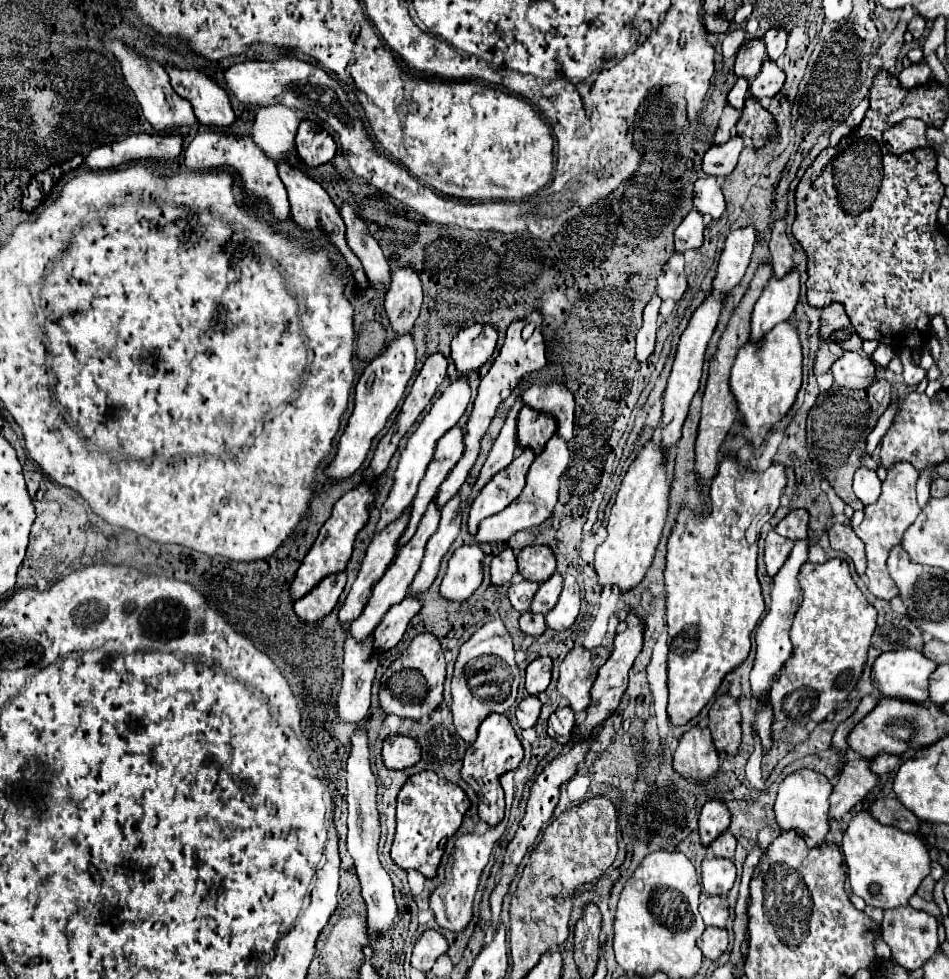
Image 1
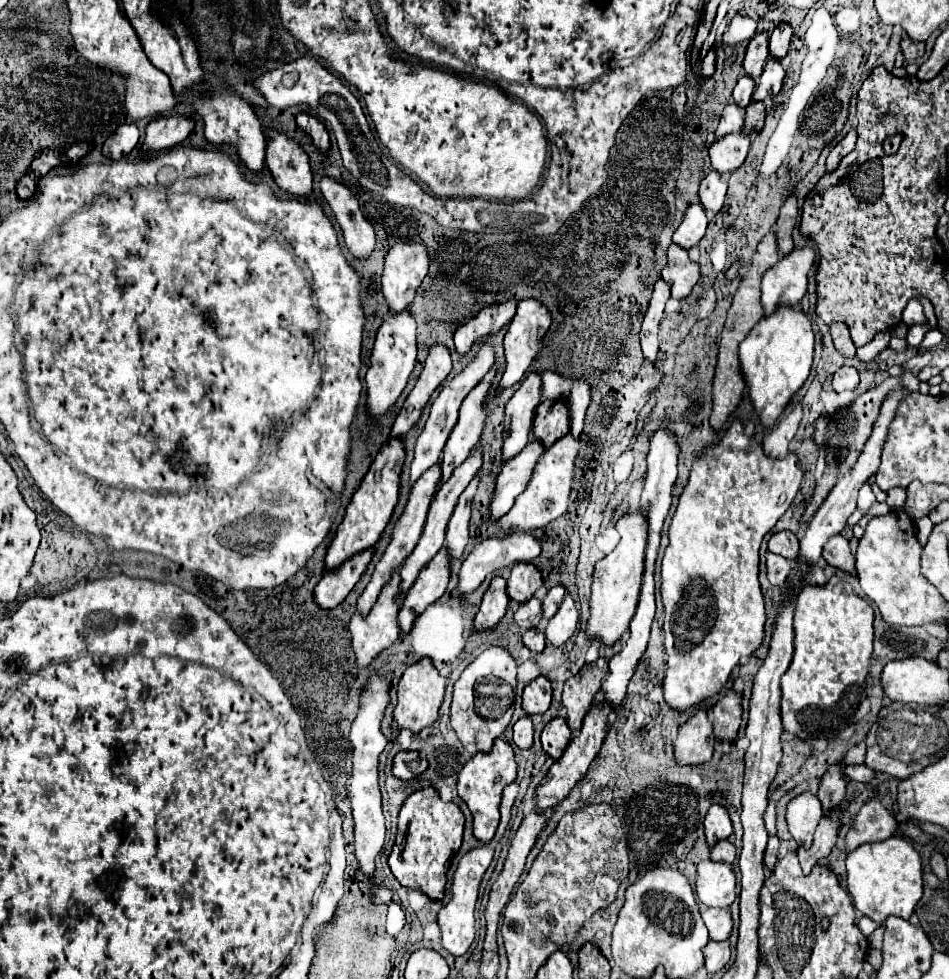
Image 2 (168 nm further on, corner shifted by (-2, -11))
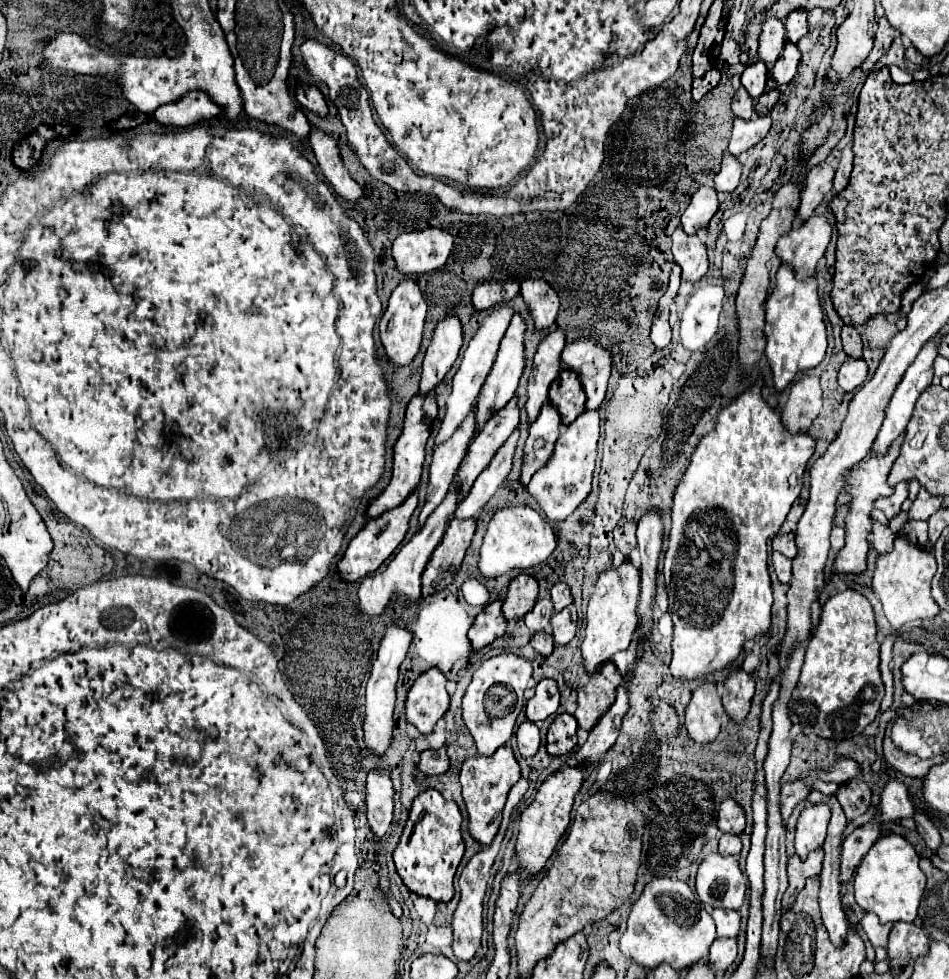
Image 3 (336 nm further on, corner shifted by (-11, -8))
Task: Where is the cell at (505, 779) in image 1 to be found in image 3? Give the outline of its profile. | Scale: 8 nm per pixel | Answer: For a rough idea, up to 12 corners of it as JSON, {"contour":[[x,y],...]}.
{"contour":[[519,779],[507,797],[495,841],[471,857],[459,877],[453,953],[469,961],[481,945],[483,897],[511,811],[527,791]]}

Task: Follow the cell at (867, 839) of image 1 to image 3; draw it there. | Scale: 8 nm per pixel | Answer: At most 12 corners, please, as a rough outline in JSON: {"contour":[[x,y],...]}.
{"contour":[[901,835],[875,841],[855,901],[881,923],[915,921],[927,877]]}

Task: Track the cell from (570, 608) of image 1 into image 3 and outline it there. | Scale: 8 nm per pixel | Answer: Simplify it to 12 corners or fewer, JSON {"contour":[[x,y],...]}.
{"contour":[[577,607],[551,617],[553,639],[567,645],[577,631]]}

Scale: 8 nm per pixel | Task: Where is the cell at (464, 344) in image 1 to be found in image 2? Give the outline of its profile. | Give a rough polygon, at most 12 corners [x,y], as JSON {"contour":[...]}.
{"contour":[[516,300],[482,308],[460,324],[454,344],[466,354],[474,340],[486,338],[508,324]]}

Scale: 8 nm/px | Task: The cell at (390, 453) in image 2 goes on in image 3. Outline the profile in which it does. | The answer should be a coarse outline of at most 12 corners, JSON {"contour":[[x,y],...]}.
{"contour":[[433,393],[415,395],[393,447],[389,485],[367,521],[401,505],[419,485],[425,443],[437,417]]}

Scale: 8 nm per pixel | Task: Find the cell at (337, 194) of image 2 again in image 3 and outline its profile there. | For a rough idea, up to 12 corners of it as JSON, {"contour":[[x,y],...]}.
{"contour":[[319,129],[309,135],[321,173],[345,201],[363,189],[347,173],[337,141]]}

